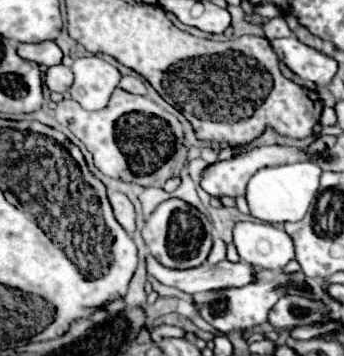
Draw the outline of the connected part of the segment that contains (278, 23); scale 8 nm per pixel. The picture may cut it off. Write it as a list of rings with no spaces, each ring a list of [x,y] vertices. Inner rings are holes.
[[[273,17],[265,23],[265,37],[271,41],[271,39],[277,39],[277,37],[289,37],[291,35],[291,29],[287,27],[285,19],[283,17]]]

